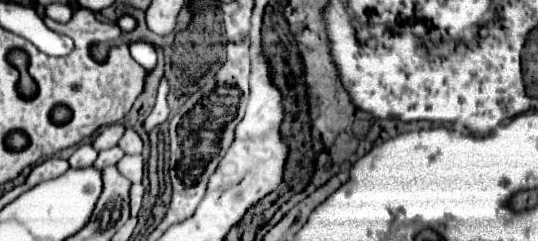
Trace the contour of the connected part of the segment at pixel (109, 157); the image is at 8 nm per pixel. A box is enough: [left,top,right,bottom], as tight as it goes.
[93,147,125,171]

